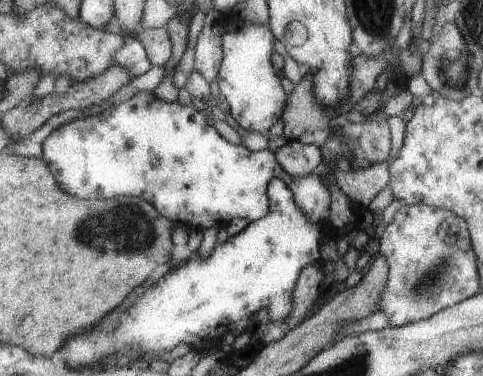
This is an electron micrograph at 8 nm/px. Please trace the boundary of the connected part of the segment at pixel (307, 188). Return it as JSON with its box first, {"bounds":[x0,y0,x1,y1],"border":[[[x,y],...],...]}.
{"bounds":[42,92,331,231],"border":[[[138,92],[127,101],[120,104],[113,105],[113,107],[107,108],[105,111],[87,116],[78,120],[66,122],[59,126],[56,130],[53,130],[51,134],[43,141],[42,144],[42,156],[52,171],[52,174],[59,182],[61,189],[64,189],[67,193],[77,195],[77,197],[85,197],[85,199],[105,199],[105,197],[119,197],[125,196],[137,196],[147,201],[150,201],[165,217],[168,217],[173,223],[173,227],[184,225],[189,229],[201,228],[206,231],[209,228],[220,228],[221,226],[227,226],[231,223],[235,217],[244,217],[249,222],[256,222],[263,219],[270,212],[270,199],[268,196],[268,185],[273,179],[281,178],[289,188],[293,190],[296,202],[299,207],[302,207],[303,211],[312,217],[314,222],[323,222],[326,219],[326,215],[331,209],[331,193],[329,192],[328,185],[322,180],[320,175],[315,173],[309,174],[305,177],[295,177],[280,164],[277,159],[276,153],[271,149],[265,149],[258,152],[249,151],[247,147],[241,147],[229,143],[223,139],[223,135],[215,129],[212,125],[207,123],[207,117],[201,113],[200,105],[193,100],[192,103],[183,105],[181,101],[175,100],[172,102],[163,101],[153,95],[153,92]]]}

